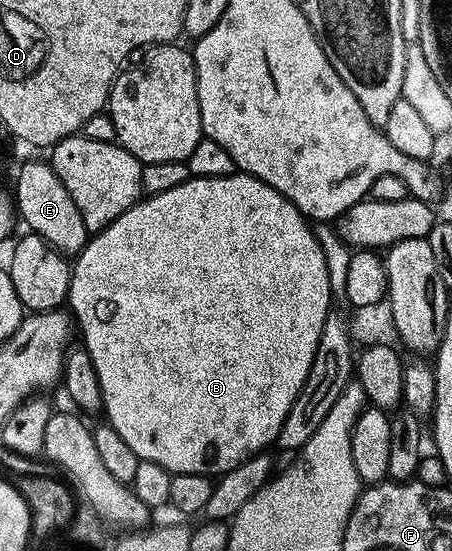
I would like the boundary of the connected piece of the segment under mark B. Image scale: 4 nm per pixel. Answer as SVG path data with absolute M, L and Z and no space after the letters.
M234 174L223 178L190 178L187 182L183 182L183 186L175 186L175 190L167 190L167 194L142 198L119 218L115 218L115 222L111 222L111 226L90 235L89 240L85 243L85 249L77 253L72 261L67 304L71 309L72 319L79 329L80 339L81 336L85 339L83 347L95 366L95 374L99 374L104 419L117 431L119 438L123 438L123 442L127 442L127 446L131 446L131 450L135 450L135 454L140 460L159 462L159 466L163 466L170 474L203 474L210 478L220 478L225 473L235 470L235 466L247 462L252 456L262 455L268 449L265 447L276 441L280 427L283 426L283 422L288 416L288 411L299 398L299 394L307 382L308 372L311 370L312 360L315 358L316 346L319 345L319 338L323 331L324 319L327 318L331 309L329 295L331 295L331 289L325 251L321 248L321 243L317 241L316 231L311 227L307 217L287 197L279 194L279 190L267 186L262 180L256 180L253 176Z

